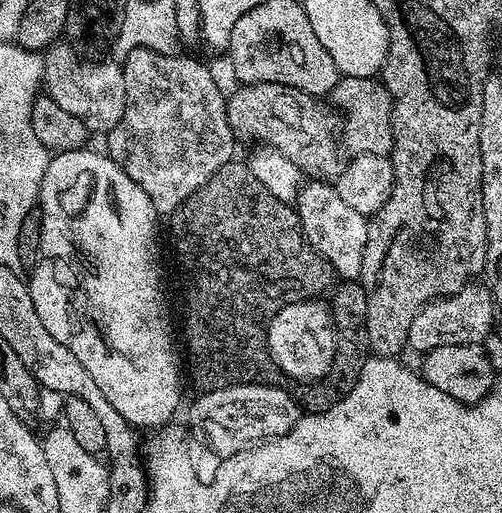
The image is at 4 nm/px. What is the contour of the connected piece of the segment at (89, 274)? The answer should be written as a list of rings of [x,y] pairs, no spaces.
[[[92,148],[72,150],[62,154],[53,154],[49,160],[49,167],[41,181],[41,196],[39,207],[41,218],[39,221],[40,247],[37,266],[27,278],[27,285],[31,292],[31,300],[35,304],[35,312],[39,320],[43,320],[43,328],[63,344],[75,355],[75,360],[87,368],[87,376],[99,384],[99,392],[107,396],[107,401],[119,412],[125,421],[133,428],[139,426],[153,426],[160,428],[164,424],[174,421],[177,405],[181,402],[181,378],[177,375],[177,354],[173,351],[173,326],[169,323],[169,306],[165,303],[165,290],[161,287],[161,266],[157,263],[157,209],[151,204],[147,192],[135,184],[123,171],[113,163],[112,158],[104,153],[96,154]]]

